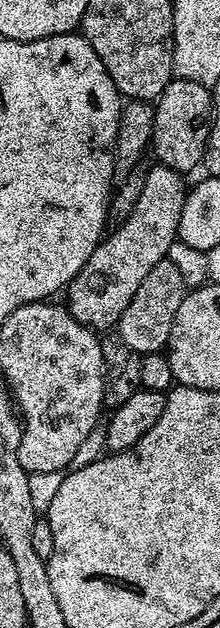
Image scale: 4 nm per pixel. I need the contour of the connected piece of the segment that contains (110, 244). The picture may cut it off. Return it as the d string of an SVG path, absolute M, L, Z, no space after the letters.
M155 165L150 168L131 215L115 227L111 236L100 238L81 273L77 273L65 288L67 312L78 323L96 333L110 332L118 324L121 313L129 309L129 301L133 301L133 293L137 293L149 269L167 258L167 250L176 242L179 233L181 209L188 193L183 179L180 172L168 167Z

